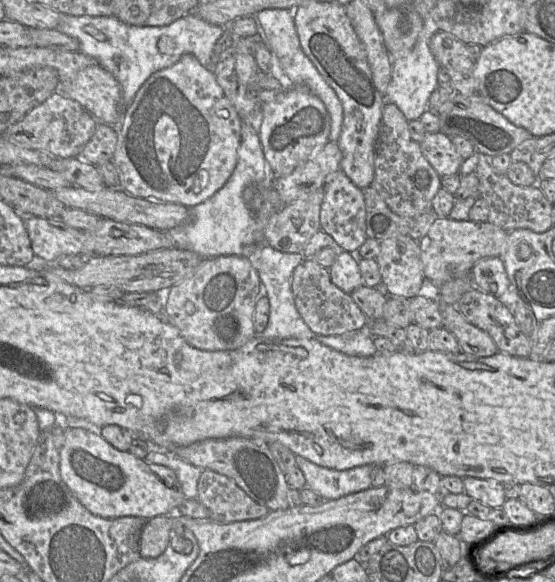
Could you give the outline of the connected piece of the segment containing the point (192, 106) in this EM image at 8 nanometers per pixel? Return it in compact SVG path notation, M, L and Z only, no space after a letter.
M184 54L172 66L152 74L139 88L130 105L125 107L121 122L117 127L119 129L118 140L112 162L119 174L118 188L136 197L178 203L190 208L204 202L220 190L232 175L237 164L237 152L241 141L241 118L217 83L213 70L202 66L192 54Z

